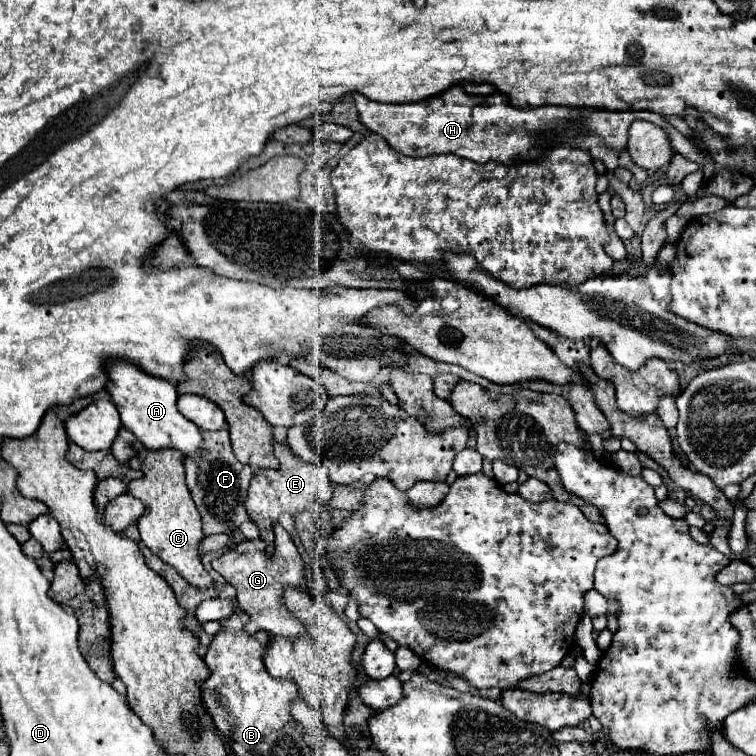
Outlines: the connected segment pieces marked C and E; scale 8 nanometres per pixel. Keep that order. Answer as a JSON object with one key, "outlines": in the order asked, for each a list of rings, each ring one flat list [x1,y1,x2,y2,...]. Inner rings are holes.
{"outlines":[[[141,449,135,457,131,457,129,465,141,467,143,477,127,483,127,495,133,495,143,501,145,511,139,517,137,529,141,533,143,543,155,551,165,563,175,567,193,587,207,589,213,585,213,579,203,569,199,559,199,543,203,539,201,517,191,499,191,493,185,485,185,467,183,455,179,451,147,451]],[[275,439,275,455,279,459,279,469,257,469,251,475,245,507,249,517,257,523,261,539,267,543,267,549,273,551,273,525,279,521,279,515,285,513,301,513,311,507,311,503,323,507,327,505,327,499,333,495,333,485,329,481,325,467,315,467,311,463,303,463,289,447,287,443,279,443]]]}

